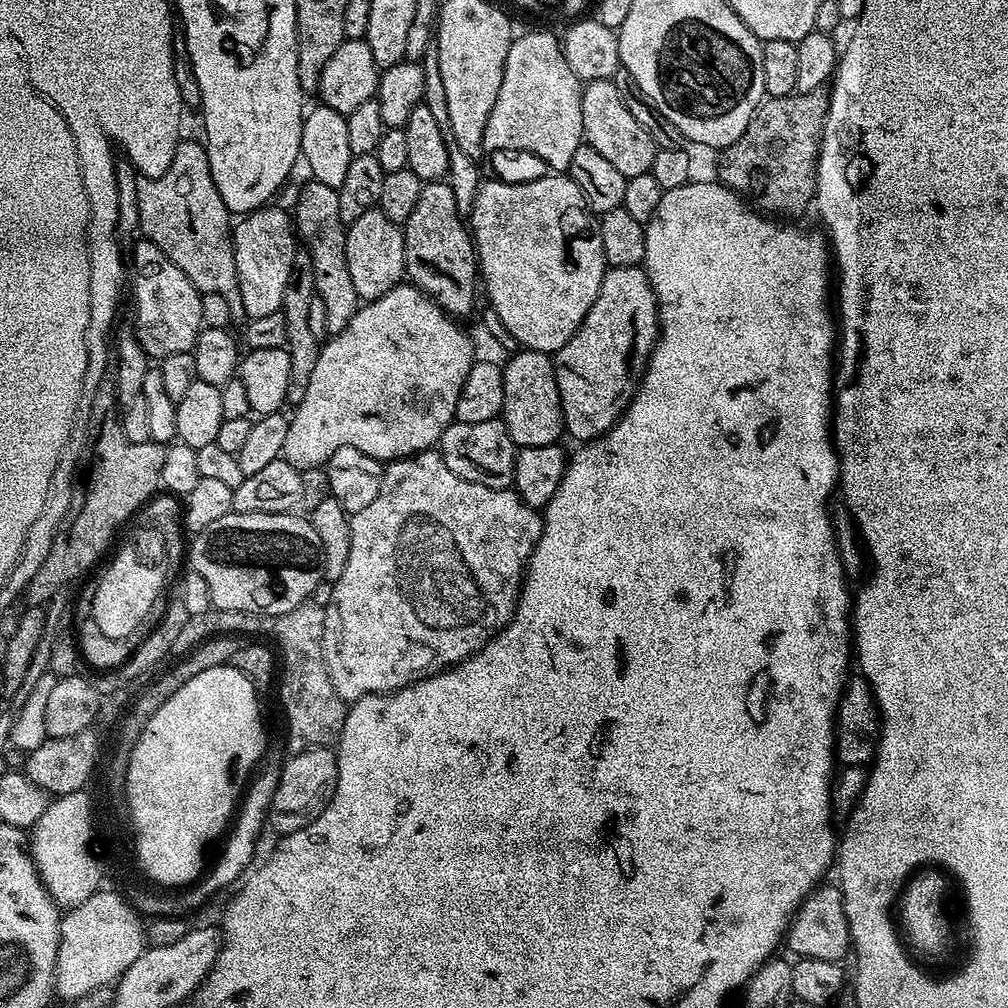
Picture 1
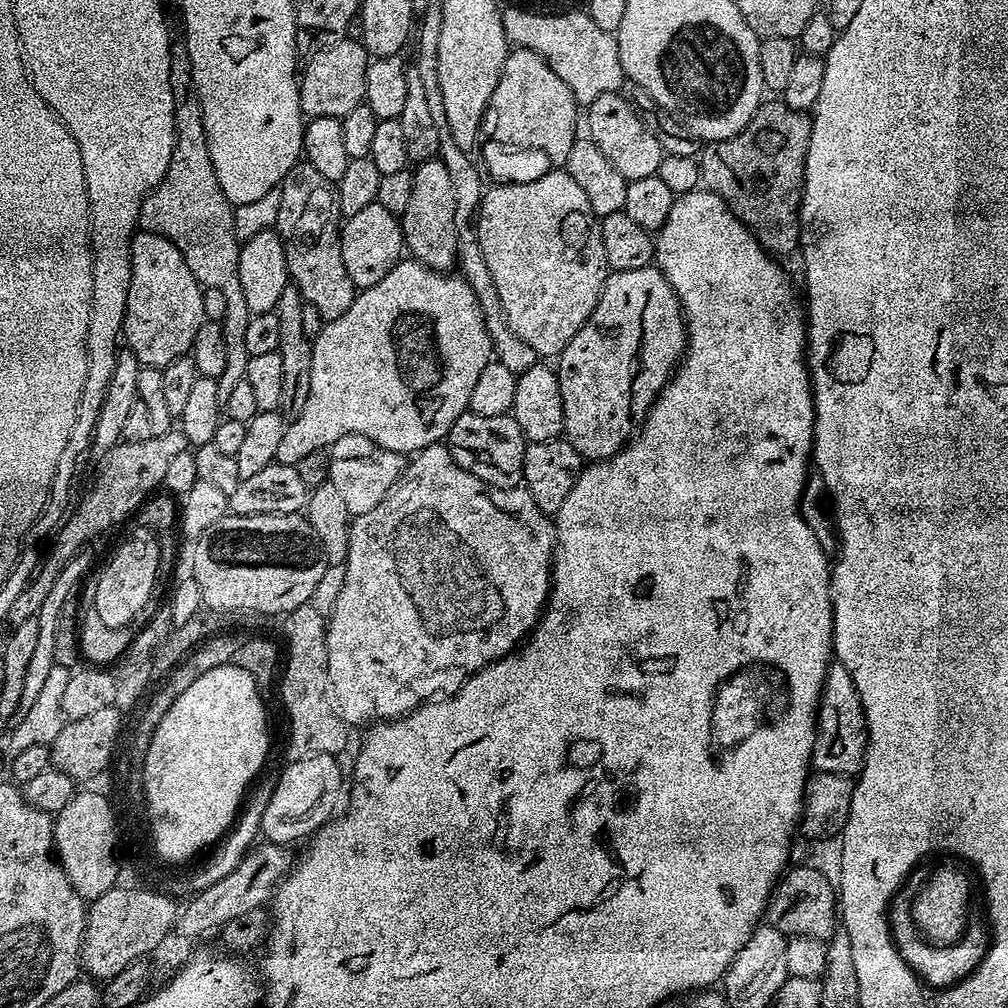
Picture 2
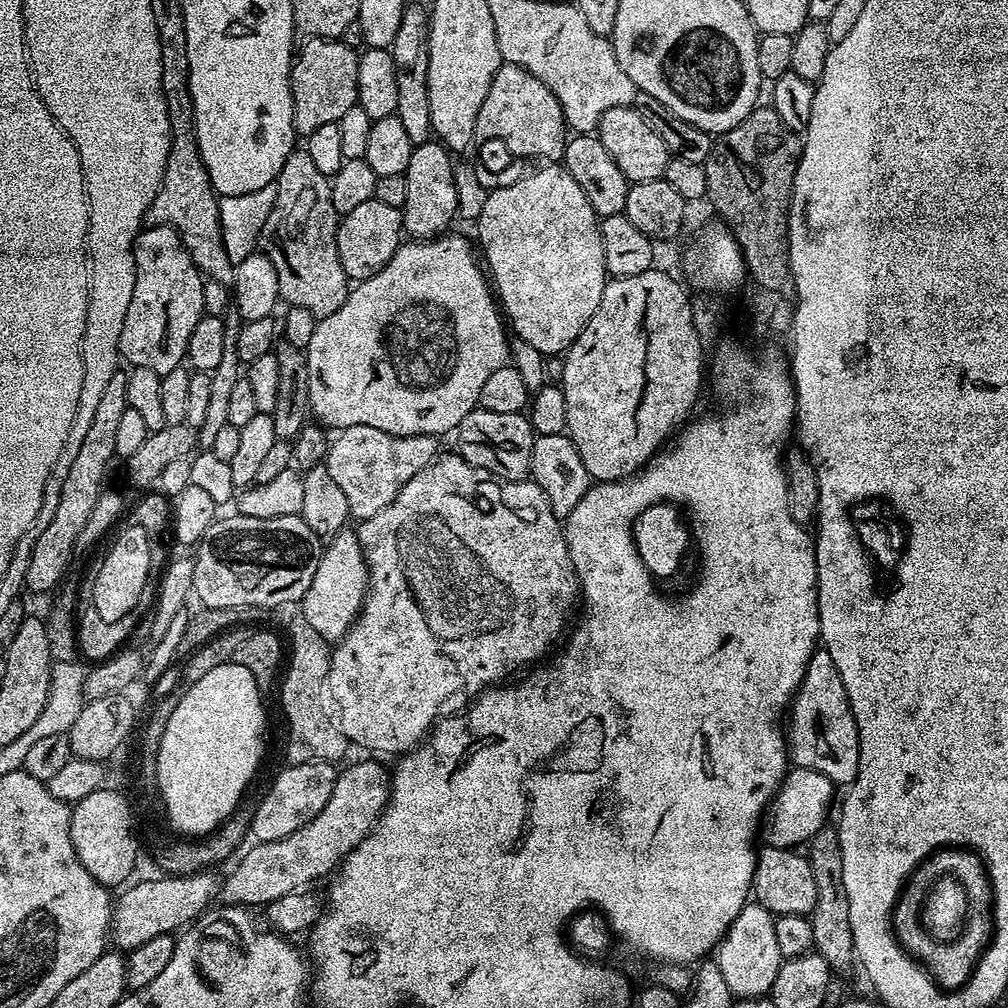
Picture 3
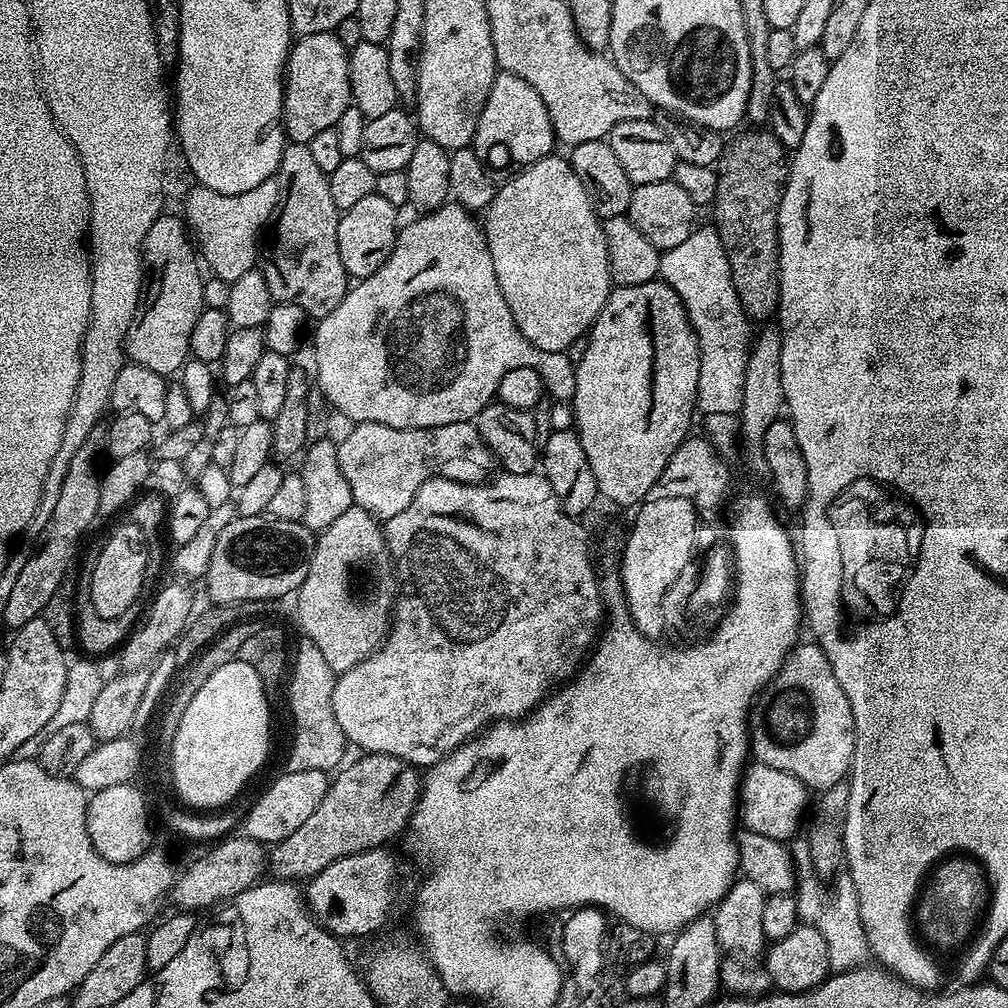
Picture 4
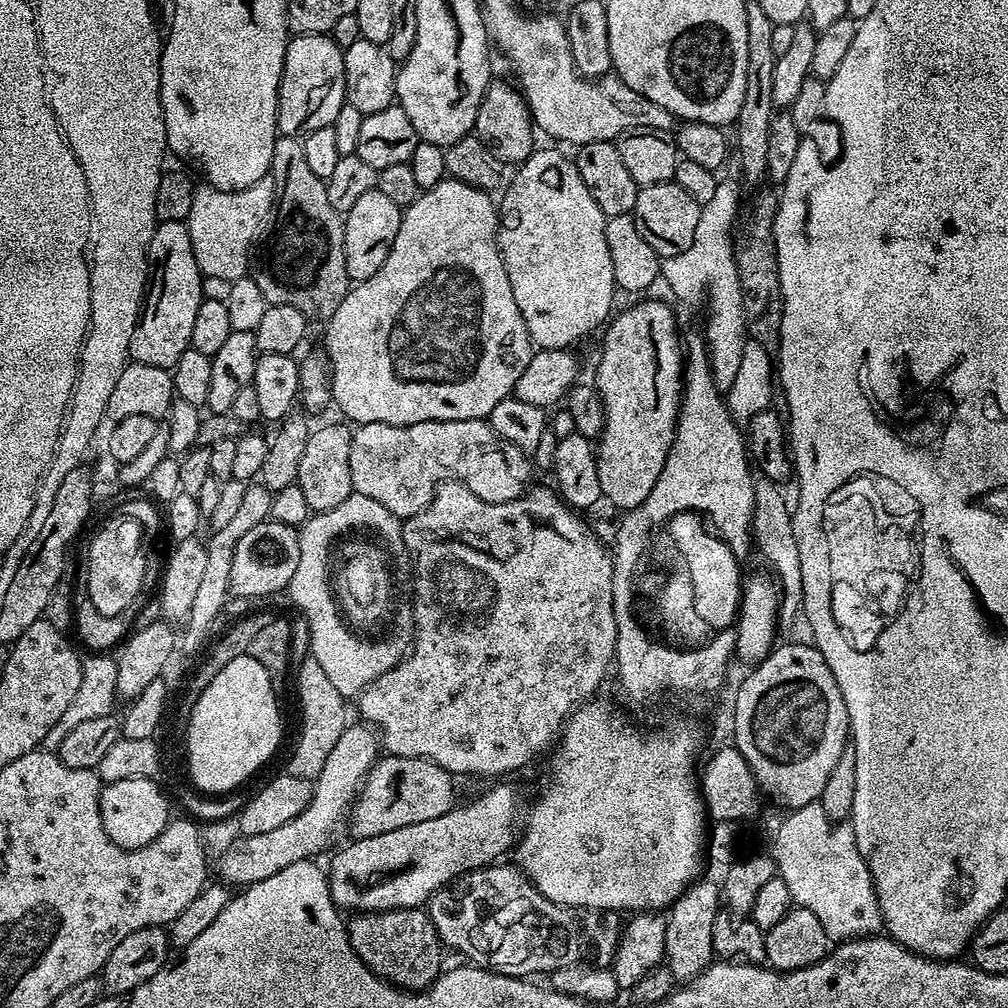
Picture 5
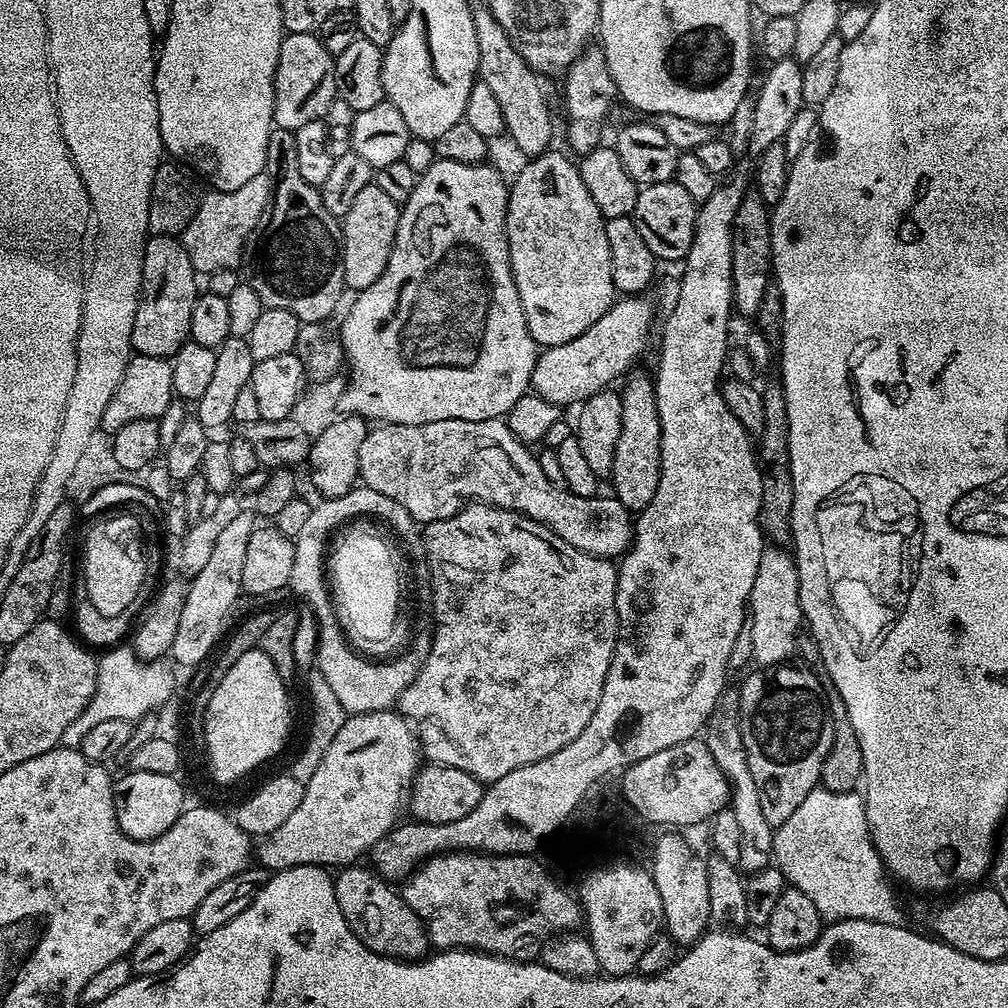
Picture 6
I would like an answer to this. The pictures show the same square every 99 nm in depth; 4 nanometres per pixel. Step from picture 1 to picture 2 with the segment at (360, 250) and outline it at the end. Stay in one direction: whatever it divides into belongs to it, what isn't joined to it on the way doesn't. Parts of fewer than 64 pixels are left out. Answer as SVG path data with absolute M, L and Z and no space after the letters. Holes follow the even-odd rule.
M382 202L366 206L365 209L347 217L341 227L340 249L346 272L356 288L369 288L380 282L401 259L403 232L399 217L392 214Z

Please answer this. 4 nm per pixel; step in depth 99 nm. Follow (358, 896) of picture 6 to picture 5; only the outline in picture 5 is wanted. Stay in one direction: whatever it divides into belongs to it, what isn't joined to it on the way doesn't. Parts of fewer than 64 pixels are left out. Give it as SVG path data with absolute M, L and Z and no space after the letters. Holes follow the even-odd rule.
M423 907L358 912L351 919L346 924L350 946L375 976L409 992L423 992L439 978L445 967L446 949Z

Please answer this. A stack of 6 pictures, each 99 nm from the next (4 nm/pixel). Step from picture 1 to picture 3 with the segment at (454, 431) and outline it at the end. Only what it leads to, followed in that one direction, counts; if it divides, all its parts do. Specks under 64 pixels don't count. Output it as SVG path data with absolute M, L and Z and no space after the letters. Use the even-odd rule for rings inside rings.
M479 406L462 418L454 433L455 451L467 464L486 470L502 480L523 480L529 475L536 438L532 421L524 412L498 414Z

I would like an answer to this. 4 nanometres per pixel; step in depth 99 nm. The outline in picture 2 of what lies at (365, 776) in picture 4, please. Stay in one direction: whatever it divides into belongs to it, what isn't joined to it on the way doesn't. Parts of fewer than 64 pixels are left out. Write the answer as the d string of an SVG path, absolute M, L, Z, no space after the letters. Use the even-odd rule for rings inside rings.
M267 842L257 843L249 848L242 862L238 862L238 866L234 866L234 870L226 874L226 878L214 882L214 886L206 886L206 890L196 893L185 903L188 904L185 908L183 905L179 909L175 931L184 936L204 936L207 932L215 933L224 928L226 922L247 914L249 910L264 908L276 895L276 888L294 863L294 856L288 852L291 851L283 844Z

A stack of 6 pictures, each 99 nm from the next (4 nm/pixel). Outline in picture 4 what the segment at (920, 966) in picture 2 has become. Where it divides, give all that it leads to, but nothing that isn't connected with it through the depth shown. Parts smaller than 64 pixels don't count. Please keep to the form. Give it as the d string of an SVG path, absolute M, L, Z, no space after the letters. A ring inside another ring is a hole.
M964 854L944 857L931 869L913 905L915 931L930 948L950 950L958 945L961 947L975 931L989 900L990 882L978 860Z

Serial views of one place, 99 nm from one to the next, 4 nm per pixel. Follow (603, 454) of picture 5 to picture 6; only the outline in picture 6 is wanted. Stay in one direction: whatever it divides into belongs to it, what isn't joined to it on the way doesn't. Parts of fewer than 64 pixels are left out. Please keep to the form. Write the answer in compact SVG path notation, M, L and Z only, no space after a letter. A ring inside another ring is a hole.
M627 377L628 385L622 388L622 434L618 434L618 446L614 450L614 466L610 477L611 495L633 514L643 512L658 490L660 477L660 423L658 422L658 402L653 377Z

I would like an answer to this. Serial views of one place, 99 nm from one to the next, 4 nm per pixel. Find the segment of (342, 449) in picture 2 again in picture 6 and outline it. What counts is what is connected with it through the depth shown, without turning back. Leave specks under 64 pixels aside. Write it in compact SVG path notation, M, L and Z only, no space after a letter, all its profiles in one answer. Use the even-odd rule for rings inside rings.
M503 419L498 420L443 420L442 422L426 422L425 424L386 424L381 423L379 426L373 427L366 434L366 442L362 442L362 450L358 452L358 470L360 471L360 480L363 487L370 490L378 490L378 494L386 494L386 498L394 498L394 502L398 502L402 506L406 506L406 510L410 514L410 518L414 518L417 525L432 524L436 520L442 518L450 518L454 514L458 514L465 502L479 502L481 504L492 504L495 508L510 508L514 512L522 512L530 517L531 520L537 520L539 524L544 524L550 530L554 530L554 534L558 534L562 538L566 538L566 542L570 542L570 546L578 546L578 550L582 550L586 554L594 554L595 556L603 556L605 558L619 558L632 547L632 534L634 531L634 516L628 511L626 506L622 506L622 502L618 502L615 496L611 494L597 494L594 496L579 496L567 490L561 490L546 478L546 474L542 474L537 457L534 455L533 449L518 439L512 431L509 430L507 423Z

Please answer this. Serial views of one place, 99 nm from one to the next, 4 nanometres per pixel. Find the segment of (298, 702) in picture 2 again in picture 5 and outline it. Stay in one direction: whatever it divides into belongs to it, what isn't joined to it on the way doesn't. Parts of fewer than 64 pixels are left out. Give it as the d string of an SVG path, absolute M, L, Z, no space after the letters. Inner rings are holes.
M311 654L305 655L300 669L295 669L296 696L300 699L300 737L296 740L296 749L288 760L287 775L297 776L303 780L312 782L318 774L322 774L322 766L326 766L326 757L330 750L342 738L345 728L350 723L348 712L344 709L346 698L338 694L338 689L330 683L330 677L322 671L322 666Z

